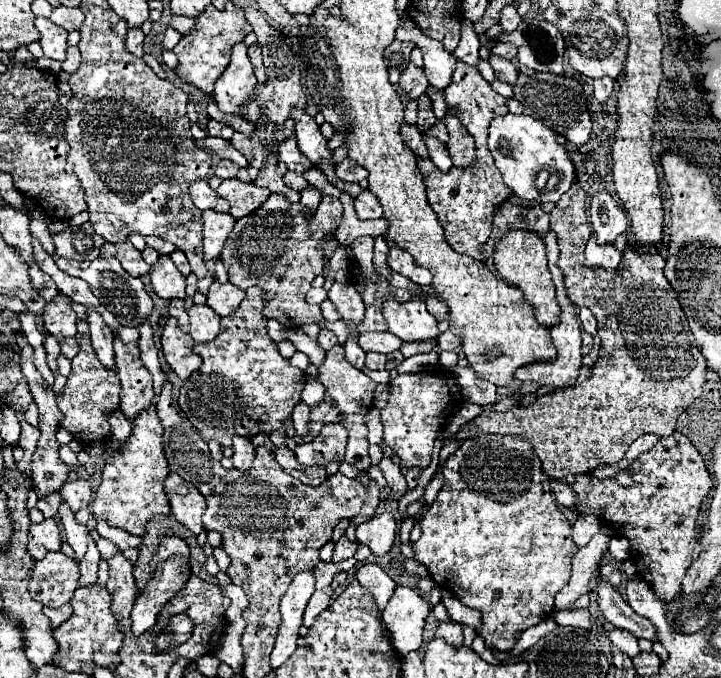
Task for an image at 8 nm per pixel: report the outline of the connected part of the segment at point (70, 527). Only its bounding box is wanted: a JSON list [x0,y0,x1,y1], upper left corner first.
[59,503,87,561]

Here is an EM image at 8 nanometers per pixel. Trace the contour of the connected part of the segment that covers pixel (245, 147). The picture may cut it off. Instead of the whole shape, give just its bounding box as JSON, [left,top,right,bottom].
[231,117,295,167]

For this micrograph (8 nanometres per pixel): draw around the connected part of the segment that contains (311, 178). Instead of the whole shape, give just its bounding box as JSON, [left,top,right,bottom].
[303,167,343,197]

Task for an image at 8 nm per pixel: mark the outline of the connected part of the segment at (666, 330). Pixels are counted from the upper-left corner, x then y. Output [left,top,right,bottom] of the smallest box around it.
[455,179,705,479]

